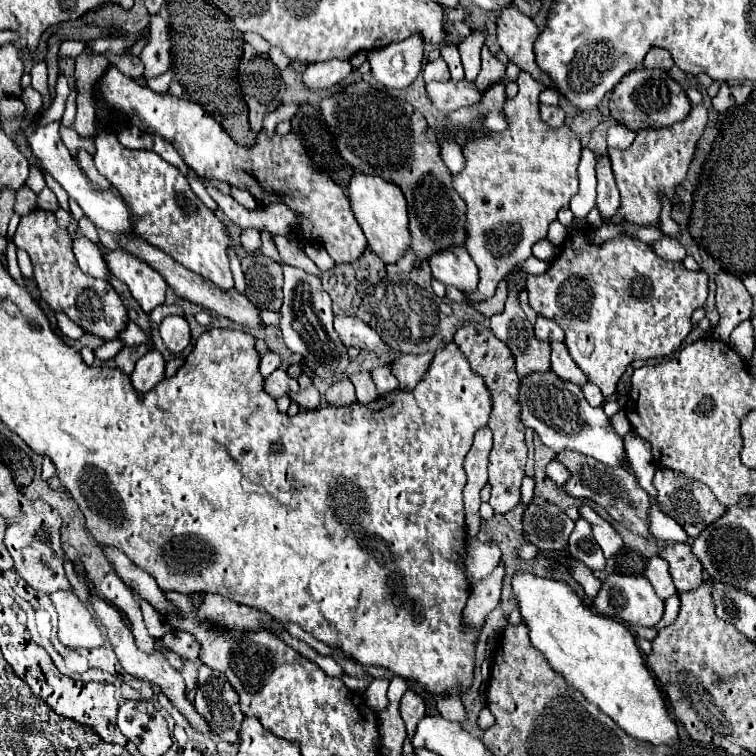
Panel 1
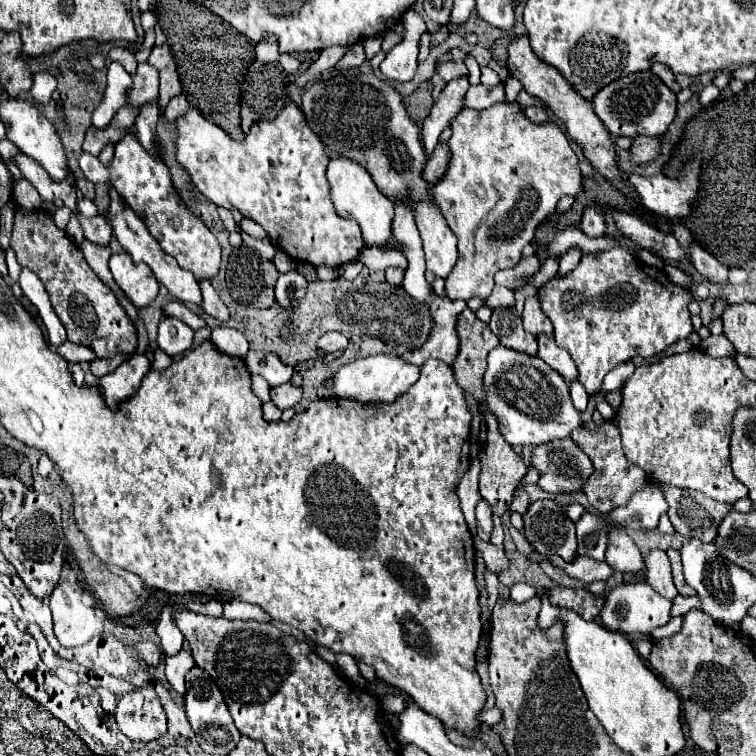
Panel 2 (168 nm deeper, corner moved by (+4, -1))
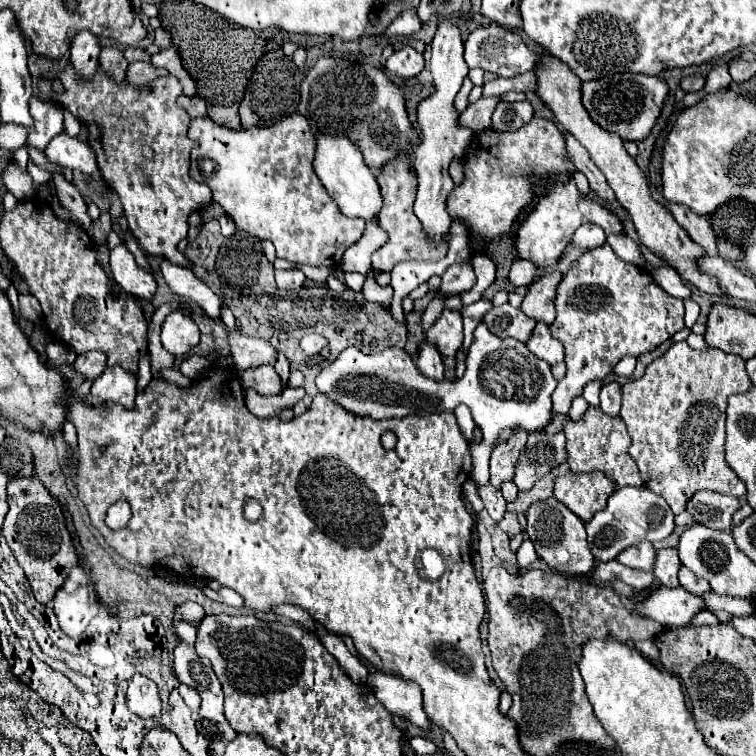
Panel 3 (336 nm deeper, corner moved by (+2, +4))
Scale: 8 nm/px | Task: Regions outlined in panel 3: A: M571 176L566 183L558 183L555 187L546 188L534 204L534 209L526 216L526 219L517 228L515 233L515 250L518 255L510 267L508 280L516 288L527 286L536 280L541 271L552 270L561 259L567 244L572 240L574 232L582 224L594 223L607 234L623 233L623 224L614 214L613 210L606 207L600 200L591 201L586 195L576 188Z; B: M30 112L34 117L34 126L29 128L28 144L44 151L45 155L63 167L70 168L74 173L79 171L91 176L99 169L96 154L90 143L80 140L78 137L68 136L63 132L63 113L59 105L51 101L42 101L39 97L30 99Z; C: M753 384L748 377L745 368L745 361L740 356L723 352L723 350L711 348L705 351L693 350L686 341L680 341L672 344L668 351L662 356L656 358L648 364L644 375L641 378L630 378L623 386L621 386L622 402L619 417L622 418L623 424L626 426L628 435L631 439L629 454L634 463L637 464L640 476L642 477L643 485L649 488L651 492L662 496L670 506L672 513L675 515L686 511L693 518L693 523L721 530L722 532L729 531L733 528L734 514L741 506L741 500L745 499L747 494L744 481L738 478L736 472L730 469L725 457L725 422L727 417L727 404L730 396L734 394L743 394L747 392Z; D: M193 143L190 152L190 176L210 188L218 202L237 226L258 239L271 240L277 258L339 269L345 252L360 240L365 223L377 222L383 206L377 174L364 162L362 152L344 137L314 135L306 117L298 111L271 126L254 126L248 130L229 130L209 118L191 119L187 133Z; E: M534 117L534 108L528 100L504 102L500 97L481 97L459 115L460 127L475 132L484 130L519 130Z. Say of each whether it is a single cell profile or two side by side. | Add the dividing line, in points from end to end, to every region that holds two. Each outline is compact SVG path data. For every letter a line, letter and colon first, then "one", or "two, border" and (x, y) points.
A: two, border (518, 258), (529, 259), (541, 270)
B: two, border (63, 132), (56, 134), (48, 142), (44, 150)
C: two, border (740, 501), (734, 495), (698, 489), (685, 502), (685, 510)
D: two, border (316, 136), (313, 170), (320, 183), (342, 212), (350, 218), (360, 218), (365, 222)
E: two, border (501, 101), (495, 106), (491, 114), (491, 128)

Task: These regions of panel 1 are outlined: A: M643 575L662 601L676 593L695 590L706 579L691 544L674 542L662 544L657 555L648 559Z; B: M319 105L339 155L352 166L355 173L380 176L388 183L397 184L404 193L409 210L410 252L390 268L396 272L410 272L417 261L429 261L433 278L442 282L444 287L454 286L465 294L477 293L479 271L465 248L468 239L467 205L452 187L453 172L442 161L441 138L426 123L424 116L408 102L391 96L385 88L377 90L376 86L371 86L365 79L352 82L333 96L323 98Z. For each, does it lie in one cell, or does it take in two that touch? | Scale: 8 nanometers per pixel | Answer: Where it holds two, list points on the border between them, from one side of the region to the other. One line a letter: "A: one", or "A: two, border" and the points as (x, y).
A: two, border (657, 555), (667, 564), (669, 575), (677, 592)
B: two, border (464, 247), (455, 246), (441, 249), (433, 253), (428, 258), (429, 260)

